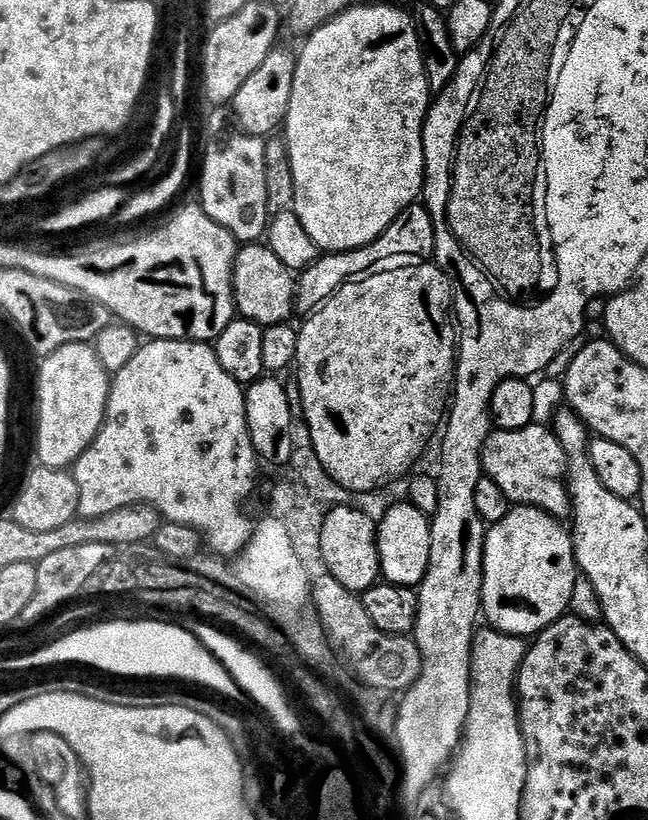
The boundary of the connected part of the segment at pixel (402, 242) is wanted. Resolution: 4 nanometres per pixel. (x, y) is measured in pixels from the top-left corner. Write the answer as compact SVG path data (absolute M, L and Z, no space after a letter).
M423 203L412 204L374 242L370 242L361 248L355 248L349 252L329 252L321 255L319 260L315 260L305 272L299 273L296 282L296 293L294 308L297 313L311 314L320 305L324 304L337 292L343 284L348 284L352 280L362 280L365 276L374 274L386 274L386 270L402 270L406 266L422 266L429 263L430 258L436 255L436 227L432 225L432 214L427 211Z

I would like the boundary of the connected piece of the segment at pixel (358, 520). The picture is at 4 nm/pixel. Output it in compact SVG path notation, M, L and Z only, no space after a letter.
M332 506L324 513L324 519L318 525L320 531L320 556L324 559L327 575L334 577L346 590L353 594L362 594L370 590L381 579L380 551L376 545L378 524L364 512L356 508Z

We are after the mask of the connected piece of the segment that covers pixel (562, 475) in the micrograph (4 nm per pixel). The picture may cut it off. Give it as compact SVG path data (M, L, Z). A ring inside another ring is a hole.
M531 423L513 432L493 431L484 444L483 475L493 480L513 505L540 508L549 516L564 518L572 511L568 495L568 456L551 427Z

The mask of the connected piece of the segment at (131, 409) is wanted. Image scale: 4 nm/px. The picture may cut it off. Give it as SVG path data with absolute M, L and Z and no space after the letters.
M153 339L141 343L138 351L126 362L126 366L122 366L120 372L111 377L108 402L104 406L104 414L100 426L96 430L96 437L70 469L78 488L77 513L85 520L93 520L94 518L102 518L102 514L111 514L113 510L122 510L126 506L143 504L159 514L167 523L181 524L186 528L192 528L202 537L203 543L204 540L208 543L210 551L217 552L220 556L228 556L227 558L239 556L242 549L248 544L248 539L252 537L254 529L253 521L250 522L244 517L244 503L251 498L252 491L256 488L256 464L258 465L258 457L248 433L244 394L245 389L242 385L234 378L230 378L230 374L226 374L226 370L222 370L216 357L216 349L211 343L199 340Z

